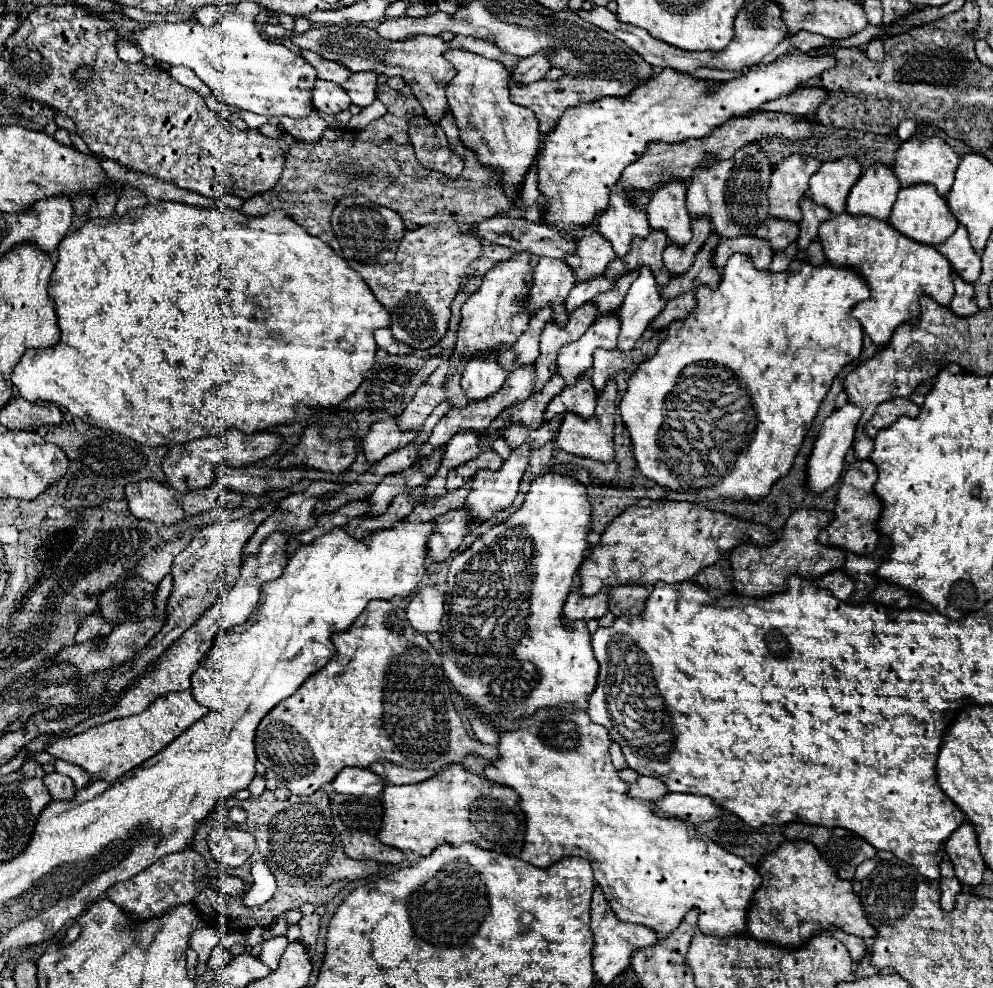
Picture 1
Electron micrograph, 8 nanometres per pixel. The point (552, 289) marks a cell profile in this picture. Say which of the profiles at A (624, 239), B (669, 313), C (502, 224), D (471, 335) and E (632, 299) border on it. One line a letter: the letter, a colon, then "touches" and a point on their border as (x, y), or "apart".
A: apart
B: apart
C: touches (550, 257)
D: touches (528, 293)
E: apart

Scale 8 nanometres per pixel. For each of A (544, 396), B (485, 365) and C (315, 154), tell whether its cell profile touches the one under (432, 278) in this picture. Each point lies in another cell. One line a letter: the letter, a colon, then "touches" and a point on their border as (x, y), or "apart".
A: apart
B: apart
C: touches (439, 221)

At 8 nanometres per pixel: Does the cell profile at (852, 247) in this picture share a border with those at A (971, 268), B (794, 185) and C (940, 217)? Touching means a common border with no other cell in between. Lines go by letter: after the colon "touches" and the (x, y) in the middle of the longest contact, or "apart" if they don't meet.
A: touches (945, 258)
B: apart
C: touches (909, 237)

